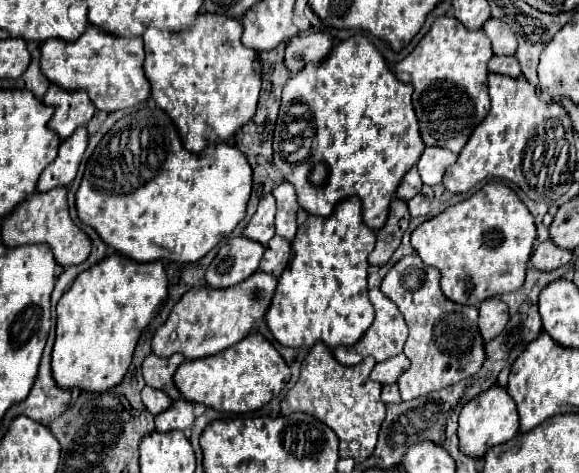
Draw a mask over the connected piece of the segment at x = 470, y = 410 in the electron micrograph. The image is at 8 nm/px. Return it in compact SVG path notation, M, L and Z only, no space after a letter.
M500 385L490 387L488 391L474 397L464 409L460 411L458 419L458 439L460 449L470 457L484 457L484 453L500 443L510 441L518 433L518 411L514 399L508 395L508 391Z

